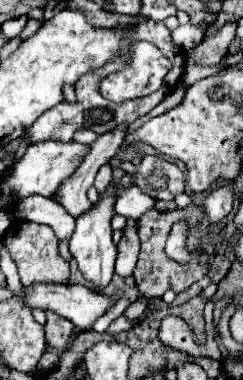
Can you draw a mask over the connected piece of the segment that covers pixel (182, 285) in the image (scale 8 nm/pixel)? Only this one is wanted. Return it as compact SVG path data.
M150 210L146 212L140 220L138 220L138 236L140 236L140 256L138 256L138 264L136 264L136 270L134 270L134 278L136 278L136 286L138 290L146 296L146 298L152 298L152 300L158 300L162 298L168 290L174 290L176 294L190 288L194 282L198 282L200 278L204 278L214 262L214 252L210 252L210 262L208 264L198 264L198 260L192 260L190 264L182 266L178 264L176 260L168 258L166 252L164 252L164 244L166 244L166 238L170 234L170 228L176 220L184 218L182 216L182 210L172 210L172 212L160 212L160 210Z

